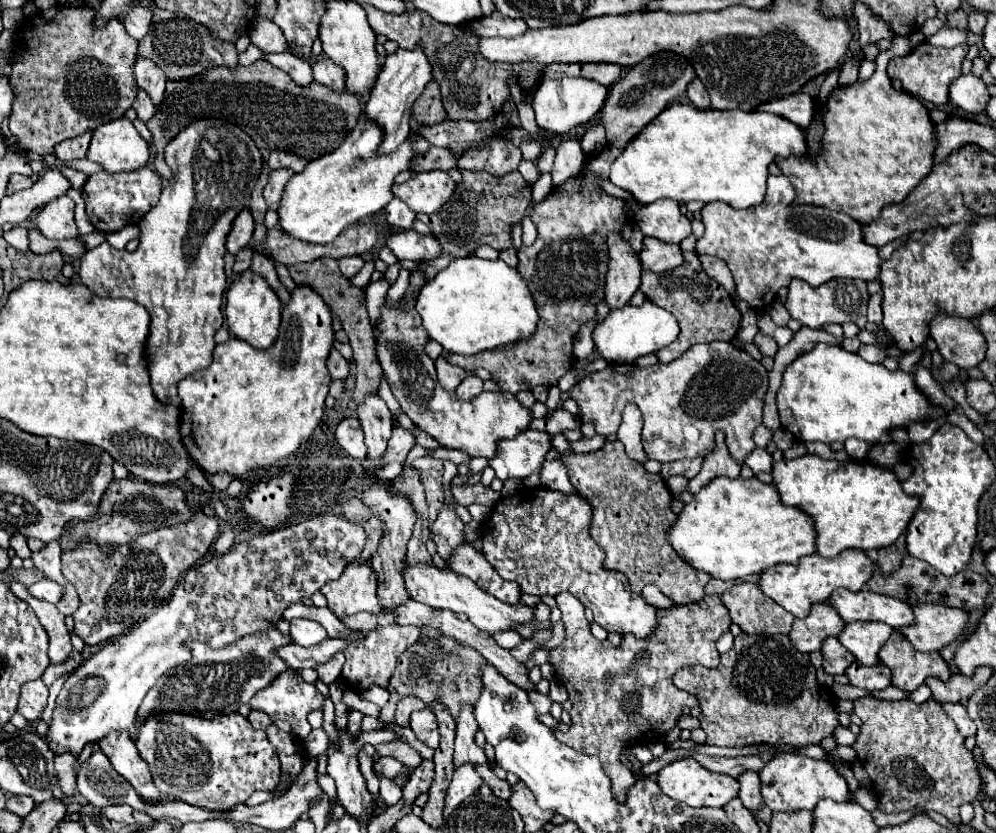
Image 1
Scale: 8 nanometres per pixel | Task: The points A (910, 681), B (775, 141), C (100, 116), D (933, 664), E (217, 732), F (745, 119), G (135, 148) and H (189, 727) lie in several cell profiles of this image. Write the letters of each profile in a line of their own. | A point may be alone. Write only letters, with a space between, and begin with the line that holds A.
A D
B F
C
E H
G

